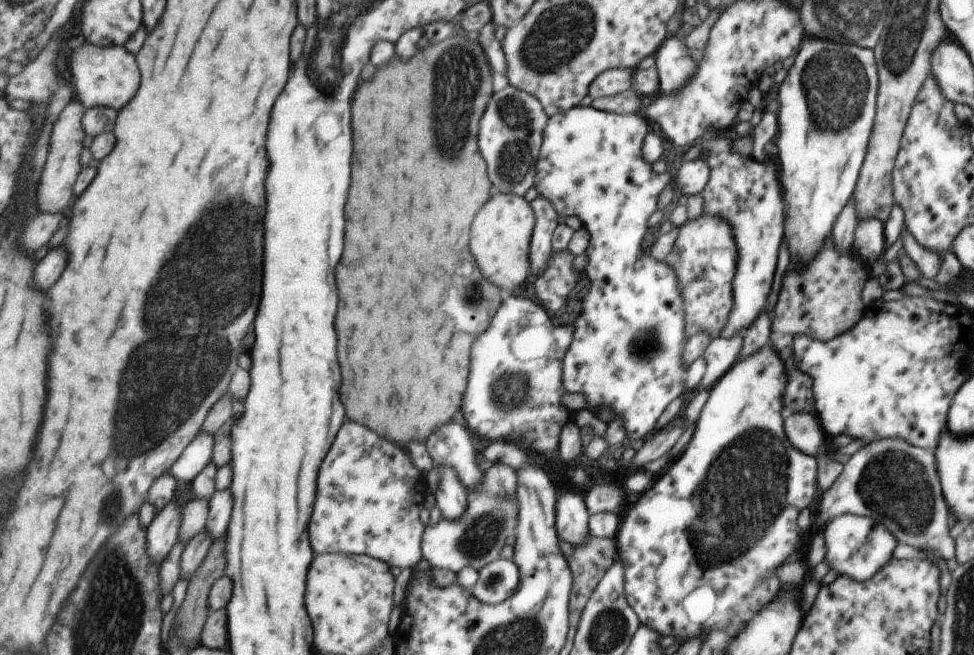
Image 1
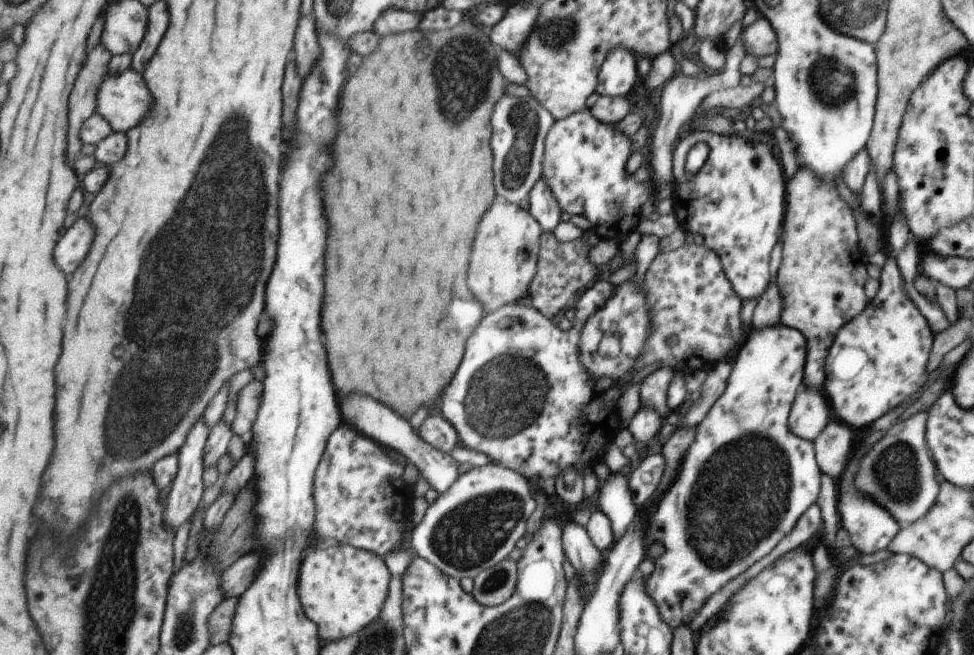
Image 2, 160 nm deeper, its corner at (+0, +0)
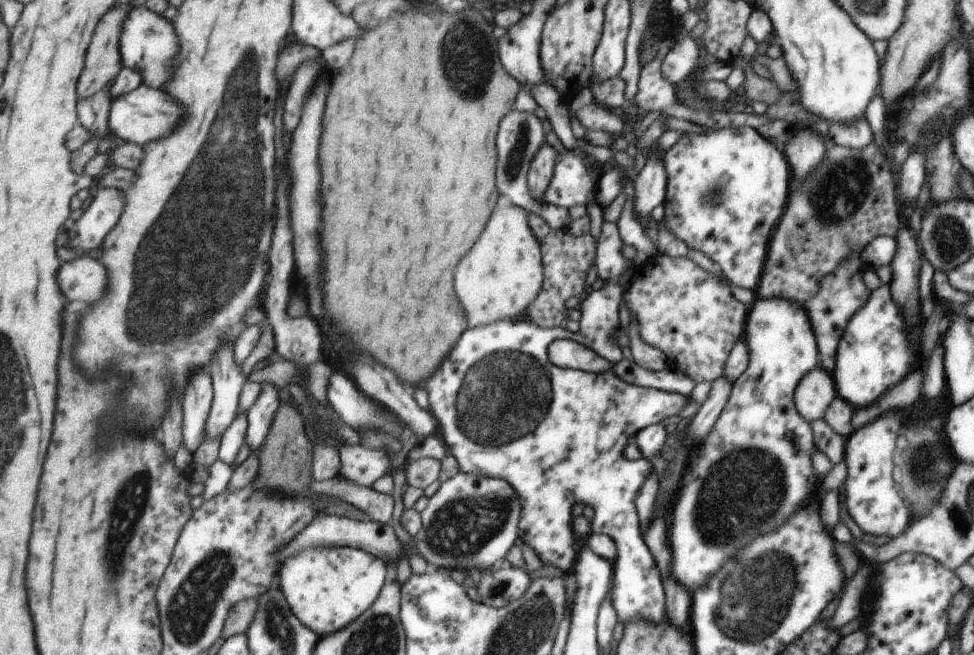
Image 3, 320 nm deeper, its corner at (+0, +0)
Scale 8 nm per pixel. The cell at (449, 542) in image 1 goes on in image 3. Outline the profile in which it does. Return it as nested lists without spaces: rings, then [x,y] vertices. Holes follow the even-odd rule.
[[[461,471],[440,485],[421,513],[423,528],[419,531],[417,540],[422,556],[429,566],[449,570],[457,580],[459,576],[470,575],[477,581],[495,563],[503,560],[517,538],[521,538],[522,501],[514,486],[505,479]]]

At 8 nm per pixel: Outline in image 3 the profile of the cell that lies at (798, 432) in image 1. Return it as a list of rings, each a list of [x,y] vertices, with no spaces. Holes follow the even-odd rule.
[[[821,367],[809,371],[803,378],[807,380],[800,380],[794,388],[793,399],[795,408],[799,408],[798,413],[809,423],[823,416],[823,410],[833,400],[835,392],[831,378],[827,376],[827,372],[821,370]]]

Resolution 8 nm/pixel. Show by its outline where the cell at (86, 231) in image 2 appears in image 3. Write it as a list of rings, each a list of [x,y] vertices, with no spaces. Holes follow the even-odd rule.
[[[101,188],[95,202],[79,220],[81,250],[93,250],[101,246],[105,236],[117,226],[125,210],[125,192],[117,188]]]

